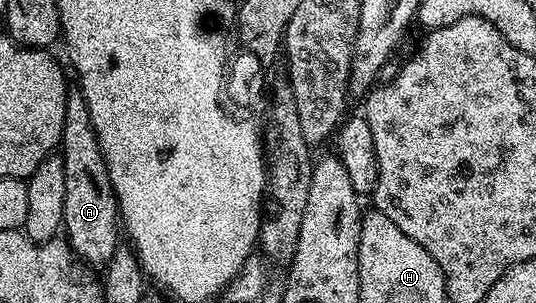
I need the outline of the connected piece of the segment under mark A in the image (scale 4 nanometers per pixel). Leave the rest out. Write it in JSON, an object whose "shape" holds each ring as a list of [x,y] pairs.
{"shape":[[[77,89],[70,90],[67,97],[59,154],[63,161],[63,169],[67,173],[67,198],[63,201],[63,227],[67,232],[67,242],[78,260],[89,265],[108,264],[119,246],[117,198],[113,192],[111,177],[107,173],[107,165],[103,161],[103,153],[99,149],[97,134],[89,120],[85,98]]]}

